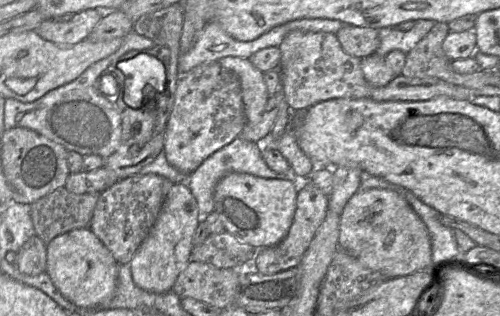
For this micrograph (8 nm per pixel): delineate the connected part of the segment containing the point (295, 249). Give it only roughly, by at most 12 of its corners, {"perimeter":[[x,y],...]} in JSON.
{"perimeter":[[299,181],[287,236],[257,249],[260,274],[297,268],[326,217],[326,196]]}

